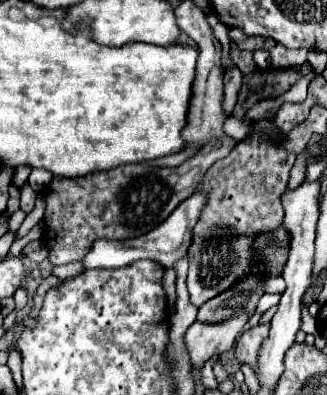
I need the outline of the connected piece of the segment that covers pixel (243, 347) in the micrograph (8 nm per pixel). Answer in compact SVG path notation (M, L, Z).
M257 324L251 330L243 332L241 338L235 344L235 360L241 366L249 366L253 372L257 372L257 362L259 362L259 348L263 340L269 336L270 324Z

